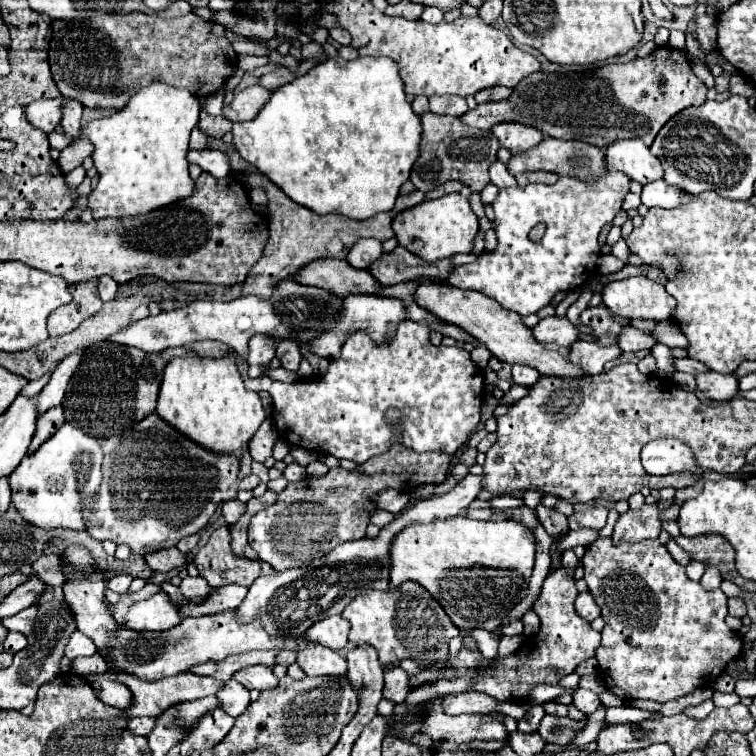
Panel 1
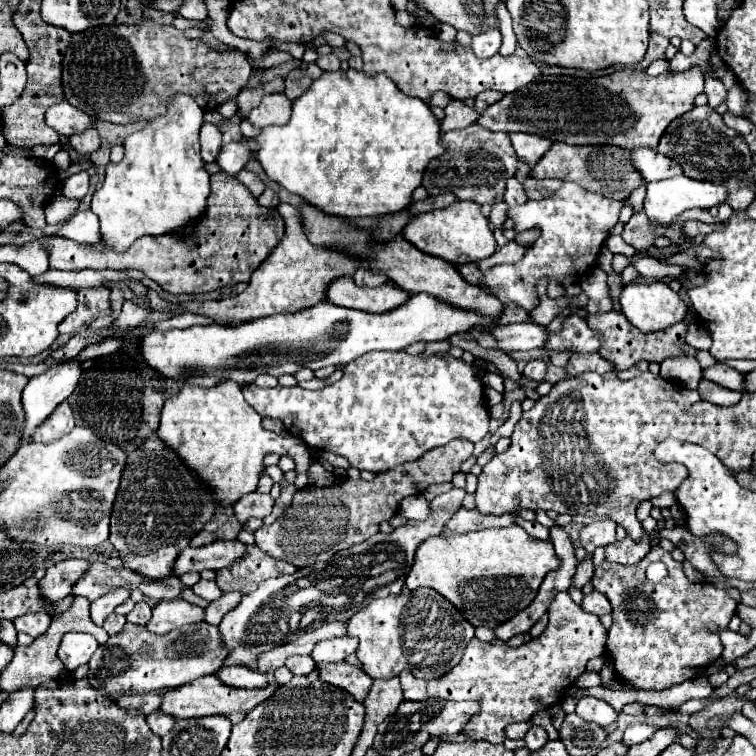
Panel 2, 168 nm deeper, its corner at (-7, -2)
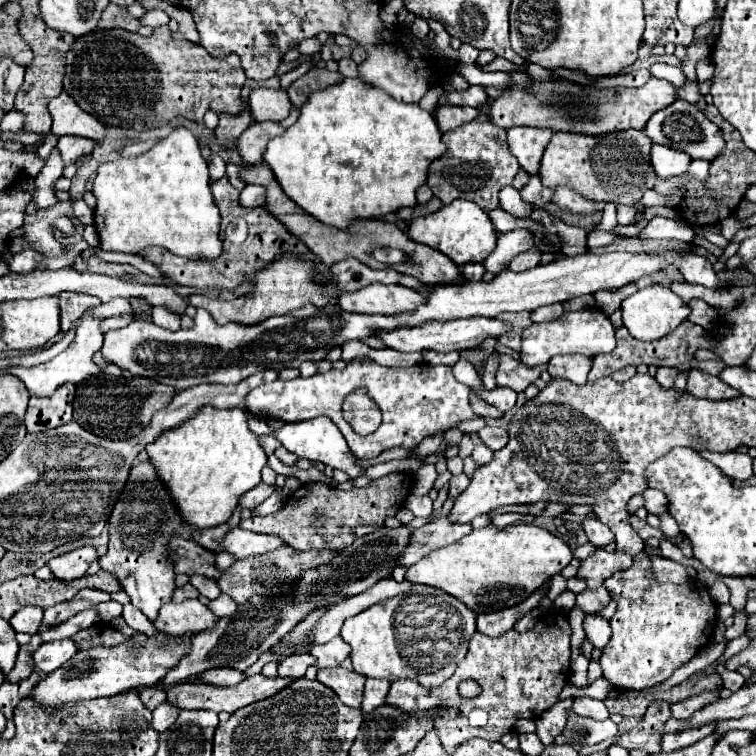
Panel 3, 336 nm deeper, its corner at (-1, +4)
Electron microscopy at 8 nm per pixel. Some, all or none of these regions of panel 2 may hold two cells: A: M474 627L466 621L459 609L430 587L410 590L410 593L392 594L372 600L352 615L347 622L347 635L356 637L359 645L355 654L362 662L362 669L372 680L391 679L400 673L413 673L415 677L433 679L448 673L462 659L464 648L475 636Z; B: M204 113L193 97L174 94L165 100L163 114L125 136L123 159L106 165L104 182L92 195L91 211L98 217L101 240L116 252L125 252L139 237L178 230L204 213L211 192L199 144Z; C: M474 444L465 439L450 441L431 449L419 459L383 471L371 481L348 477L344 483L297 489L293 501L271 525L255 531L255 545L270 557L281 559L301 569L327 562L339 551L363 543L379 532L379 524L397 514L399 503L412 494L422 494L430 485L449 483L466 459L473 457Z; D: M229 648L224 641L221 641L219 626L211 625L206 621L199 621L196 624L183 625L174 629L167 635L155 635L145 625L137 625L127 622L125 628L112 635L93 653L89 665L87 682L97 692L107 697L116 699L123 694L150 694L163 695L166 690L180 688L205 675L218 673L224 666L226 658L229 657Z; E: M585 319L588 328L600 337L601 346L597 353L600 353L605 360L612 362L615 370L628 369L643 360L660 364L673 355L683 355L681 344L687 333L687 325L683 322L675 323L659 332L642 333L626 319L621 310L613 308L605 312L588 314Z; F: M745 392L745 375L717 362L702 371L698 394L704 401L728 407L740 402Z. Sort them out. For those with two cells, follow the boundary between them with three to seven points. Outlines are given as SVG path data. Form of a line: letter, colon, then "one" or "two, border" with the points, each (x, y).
A: one
B: one
C: one
D: one
E: one
F: two, border (702, 378), (712, 380), (725, 388), (742, 392)

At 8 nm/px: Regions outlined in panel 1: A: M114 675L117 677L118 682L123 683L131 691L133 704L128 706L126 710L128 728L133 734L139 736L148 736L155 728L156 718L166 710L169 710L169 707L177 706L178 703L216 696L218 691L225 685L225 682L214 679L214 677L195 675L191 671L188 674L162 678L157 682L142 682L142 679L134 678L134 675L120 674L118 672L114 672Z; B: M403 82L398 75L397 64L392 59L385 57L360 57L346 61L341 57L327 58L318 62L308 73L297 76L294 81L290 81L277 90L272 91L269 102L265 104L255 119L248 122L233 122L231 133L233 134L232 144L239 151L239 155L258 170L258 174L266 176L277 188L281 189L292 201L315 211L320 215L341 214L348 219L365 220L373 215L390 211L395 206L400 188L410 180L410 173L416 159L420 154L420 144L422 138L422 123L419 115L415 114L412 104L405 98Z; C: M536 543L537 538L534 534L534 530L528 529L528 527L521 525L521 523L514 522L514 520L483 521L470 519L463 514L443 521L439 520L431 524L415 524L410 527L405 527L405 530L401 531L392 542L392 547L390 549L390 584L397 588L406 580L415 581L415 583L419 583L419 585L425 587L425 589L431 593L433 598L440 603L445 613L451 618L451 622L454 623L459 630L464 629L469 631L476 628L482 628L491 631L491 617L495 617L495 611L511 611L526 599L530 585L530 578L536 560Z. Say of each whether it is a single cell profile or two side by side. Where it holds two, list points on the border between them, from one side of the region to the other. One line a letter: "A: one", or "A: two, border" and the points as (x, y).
A: two, border (128, 718), (133, 716), (152, 716), (155, 718)
B: one
C: one

